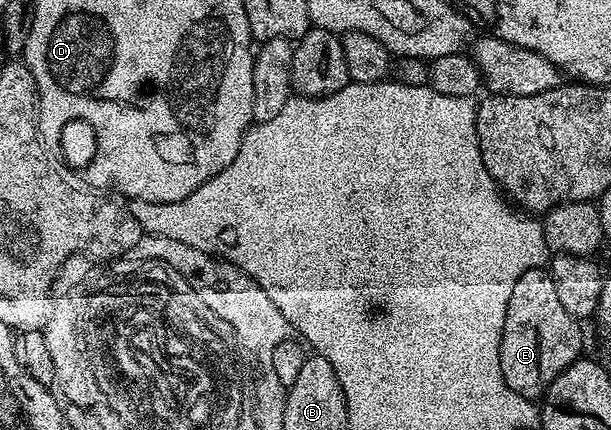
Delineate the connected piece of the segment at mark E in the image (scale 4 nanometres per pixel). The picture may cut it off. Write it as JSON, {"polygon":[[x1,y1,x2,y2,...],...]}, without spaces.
{"polygon":[[537,269,530,273,522,273,518,277,518,285,514,285,514,293,510,293,510,305,506,309,506,325,502,329,502,345,500,346,500,364,502,377,514,393,536,401,544,391,571,363,581,358,584,347,584,335,580,332,581,324,558,301,558,289,554,289,554,281,547,270]]}

